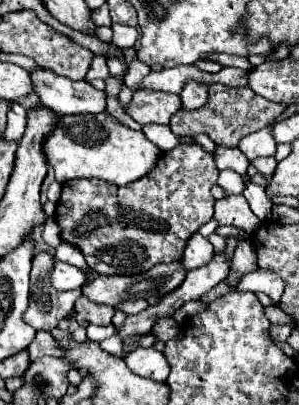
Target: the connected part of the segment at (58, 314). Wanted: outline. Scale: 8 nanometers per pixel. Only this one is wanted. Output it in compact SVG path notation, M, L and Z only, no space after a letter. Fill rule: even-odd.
M39 252L33 258L31 270L31 292L29 292L29 310L25 312L25 322L37 330L53 330L57 322L67 318L73 310L81 290L57 292L49 284L49 272L53 272L55 258L51 252Z

